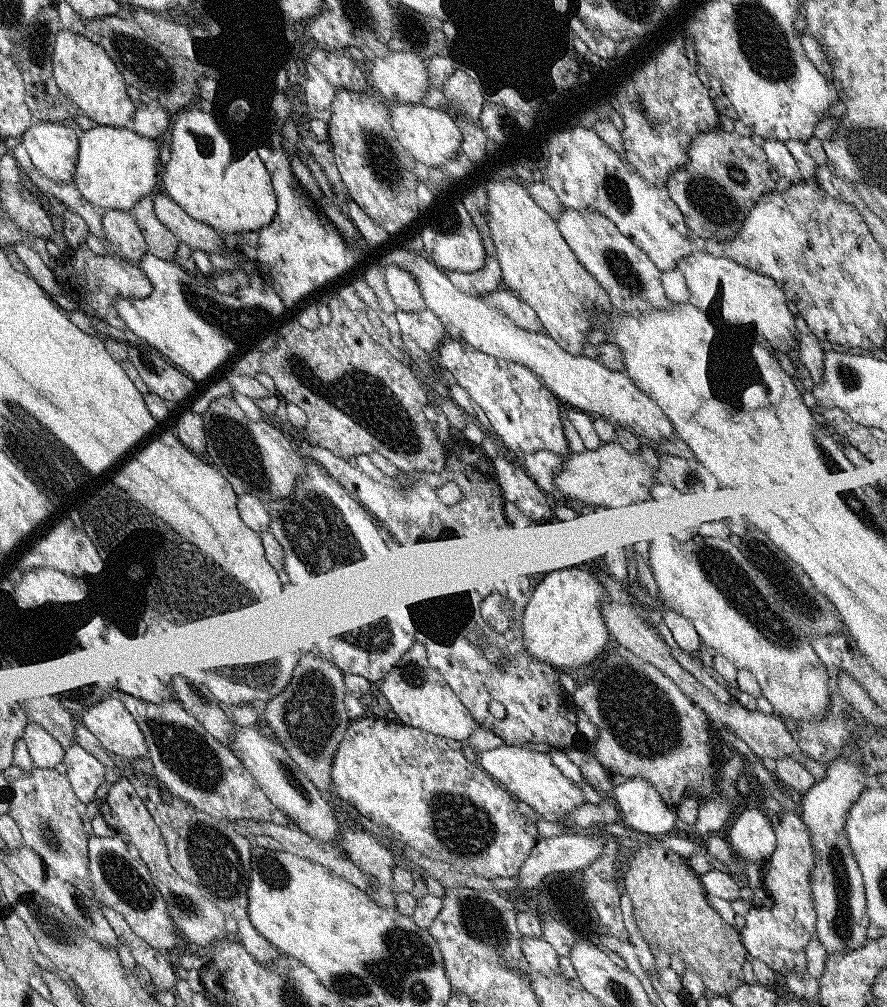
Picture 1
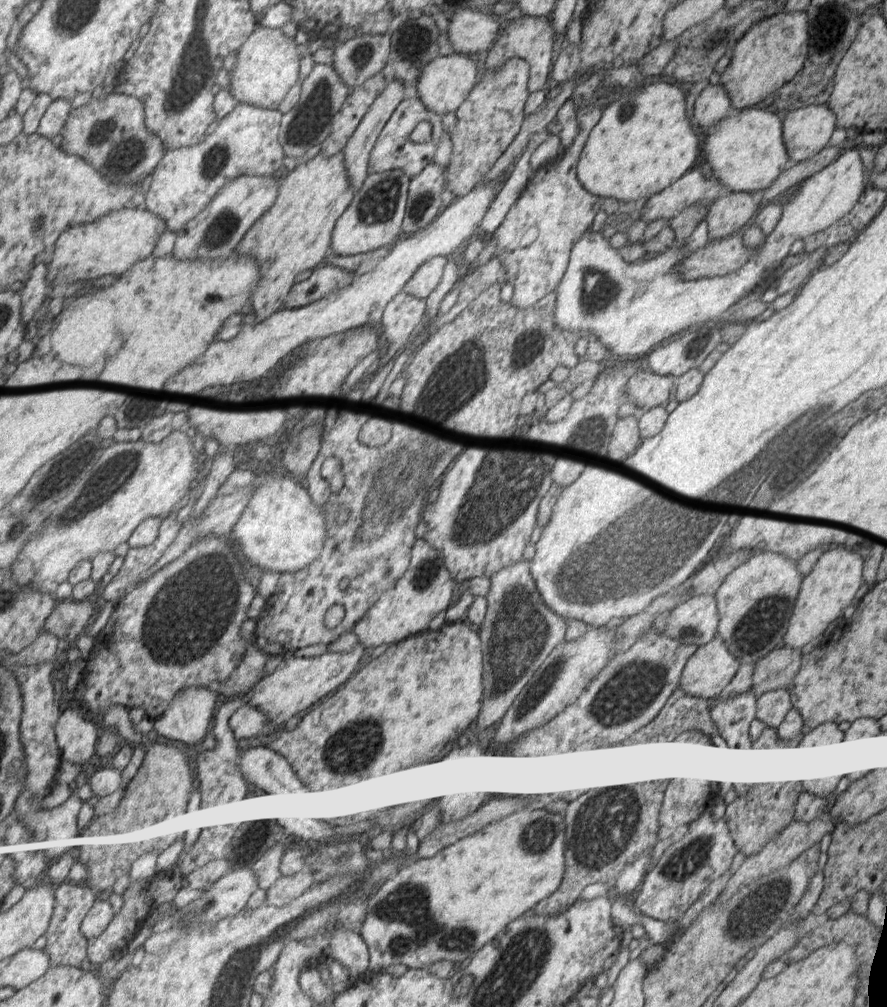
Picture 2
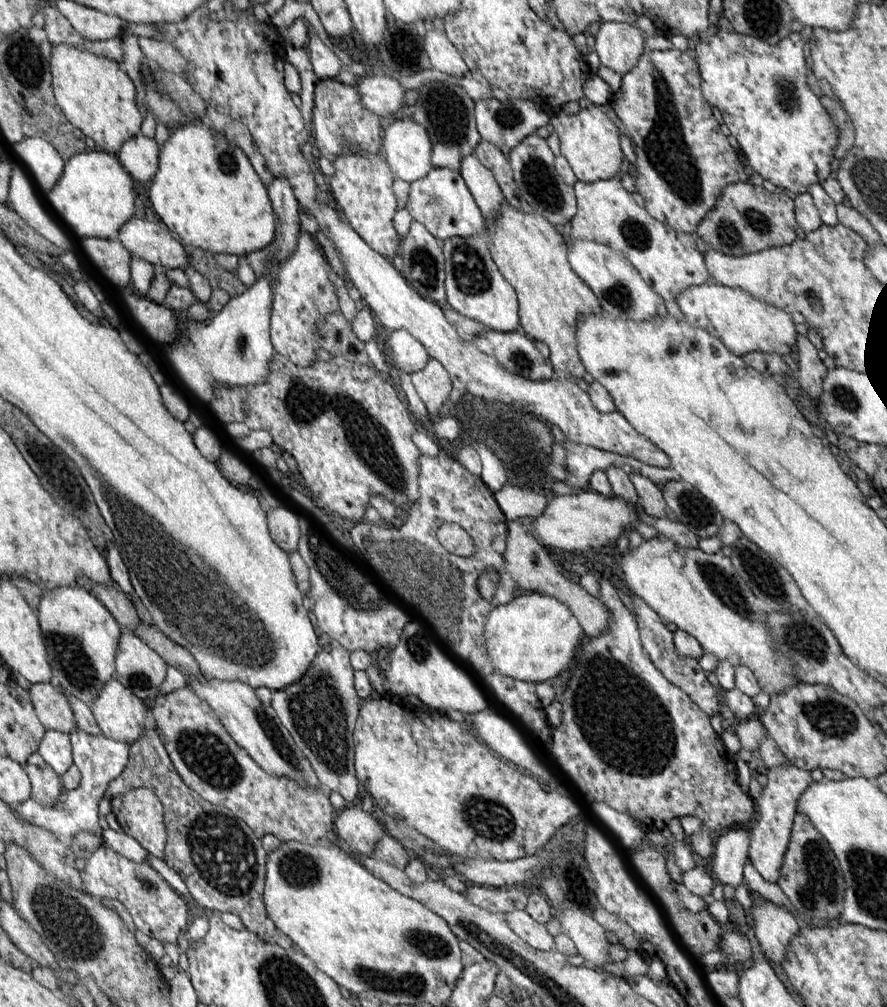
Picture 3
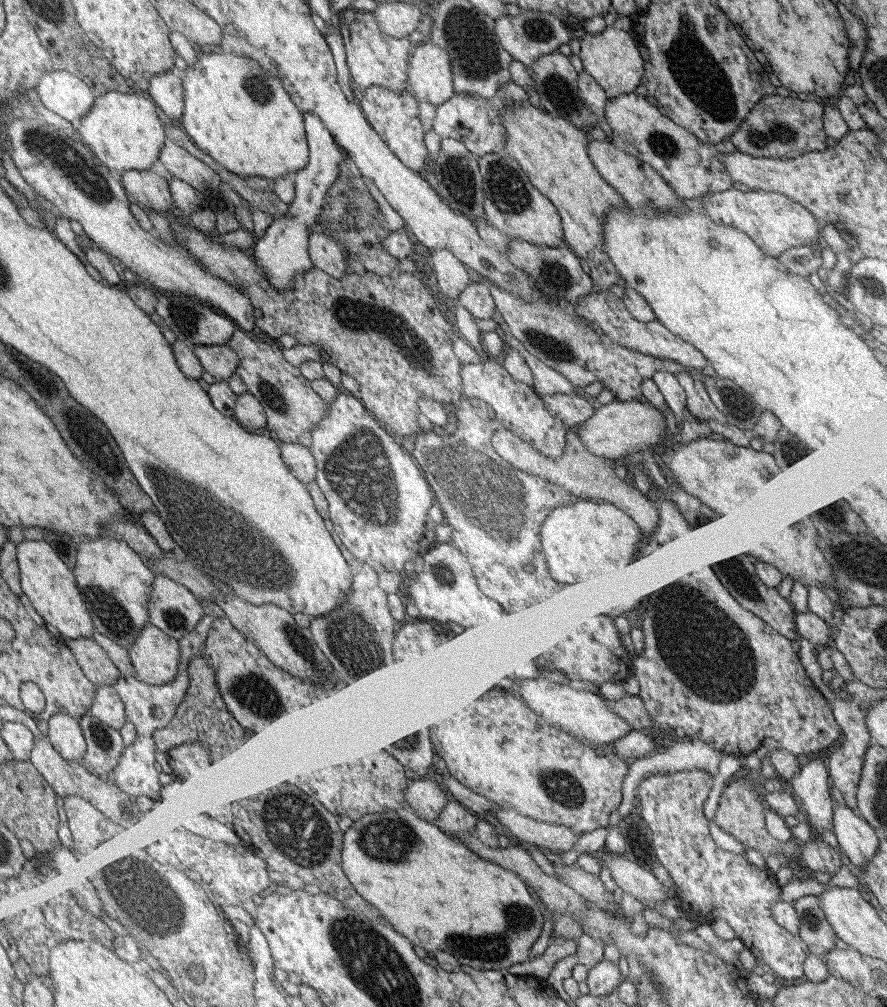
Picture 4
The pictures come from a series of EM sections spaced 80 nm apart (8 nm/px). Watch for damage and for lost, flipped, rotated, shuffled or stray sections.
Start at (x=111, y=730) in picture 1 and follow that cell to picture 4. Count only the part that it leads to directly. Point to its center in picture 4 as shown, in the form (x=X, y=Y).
(x=156, y=659)

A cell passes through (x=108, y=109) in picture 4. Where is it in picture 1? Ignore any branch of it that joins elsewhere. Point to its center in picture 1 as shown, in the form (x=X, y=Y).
(x=116, y=168)

